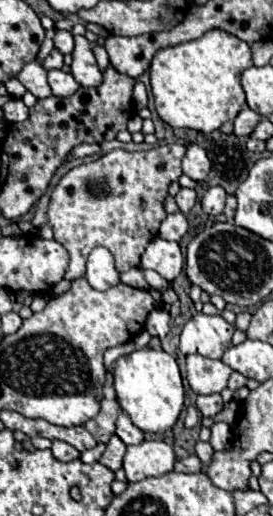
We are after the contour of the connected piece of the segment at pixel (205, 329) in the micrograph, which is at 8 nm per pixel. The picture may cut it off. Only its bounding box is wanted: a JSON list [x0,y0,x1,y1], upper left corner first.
[179,313,235,359]

